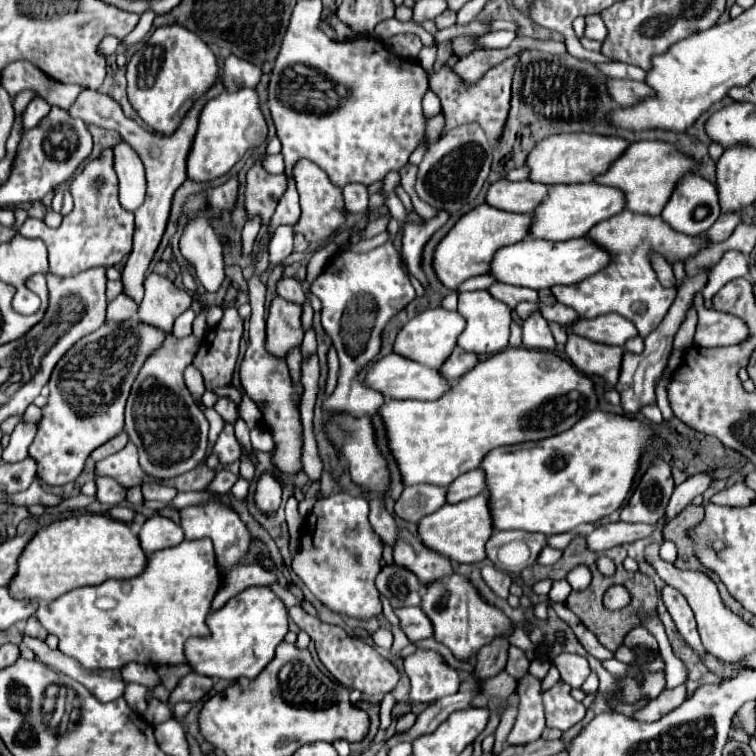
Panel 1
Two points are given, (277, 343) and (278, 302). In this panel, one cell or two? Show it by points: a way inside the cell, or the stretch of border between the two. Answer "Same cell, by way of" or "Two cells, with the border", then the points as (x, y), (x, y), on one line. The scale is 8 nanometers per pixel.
Same cell, by way of (276, 317)

